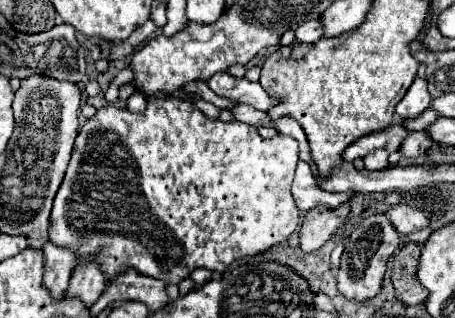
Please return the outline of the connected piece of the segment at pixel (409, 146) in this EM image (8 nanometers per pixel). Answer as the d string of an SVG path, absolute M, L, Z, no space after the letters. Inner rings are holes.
M420 130L420 132L412 132L406 140L404 140L404 146L400 148L400 152L406 156L406 158L416 158L420 154L424 154L426 148L432 146L432 138Z

